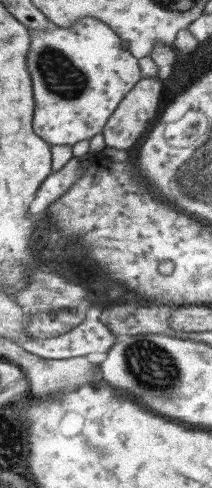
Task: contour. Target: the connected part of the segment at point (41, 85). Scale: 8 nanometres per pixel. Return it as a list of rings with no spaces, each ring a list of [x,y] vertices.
[[[84,18],[72,27],[54,27],[48,31],[31,29],[32,47],[29,68],[33,75],[37,110],[34,129],[51,145],[74,145],[84,139],[103,133],[105,125],[113,117],[122,100],[143,79],[137,56],[122,49],[122,38],[112,27],[94,18]]]

